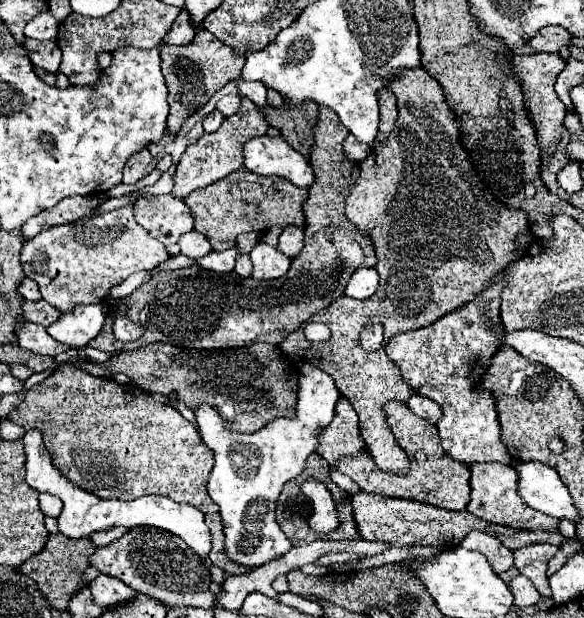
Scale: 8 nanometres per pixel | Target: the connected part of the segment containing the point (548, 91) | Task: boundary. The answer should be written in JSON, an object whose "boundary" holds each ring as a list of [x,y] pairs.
{"boundary":[[[534,53],[534,55],[512,57],[510,65],[512,65],[516,81],[522,83],[526,87],[526,91],[530,93],[530,111],[532,111],[534,121],[540,125],[540,143],[548,145],[544,149],[548,153],[552,153],[554,145],[560,139],[560,129],[562,129],[562,123],[564,123],[564,117],[566,117],[566,109],[564,109],[562,101],[558,99],[558,95],[554,93],[554,83],[556,83],[558,73],[566,67],[566,63],[556,53]]]}

